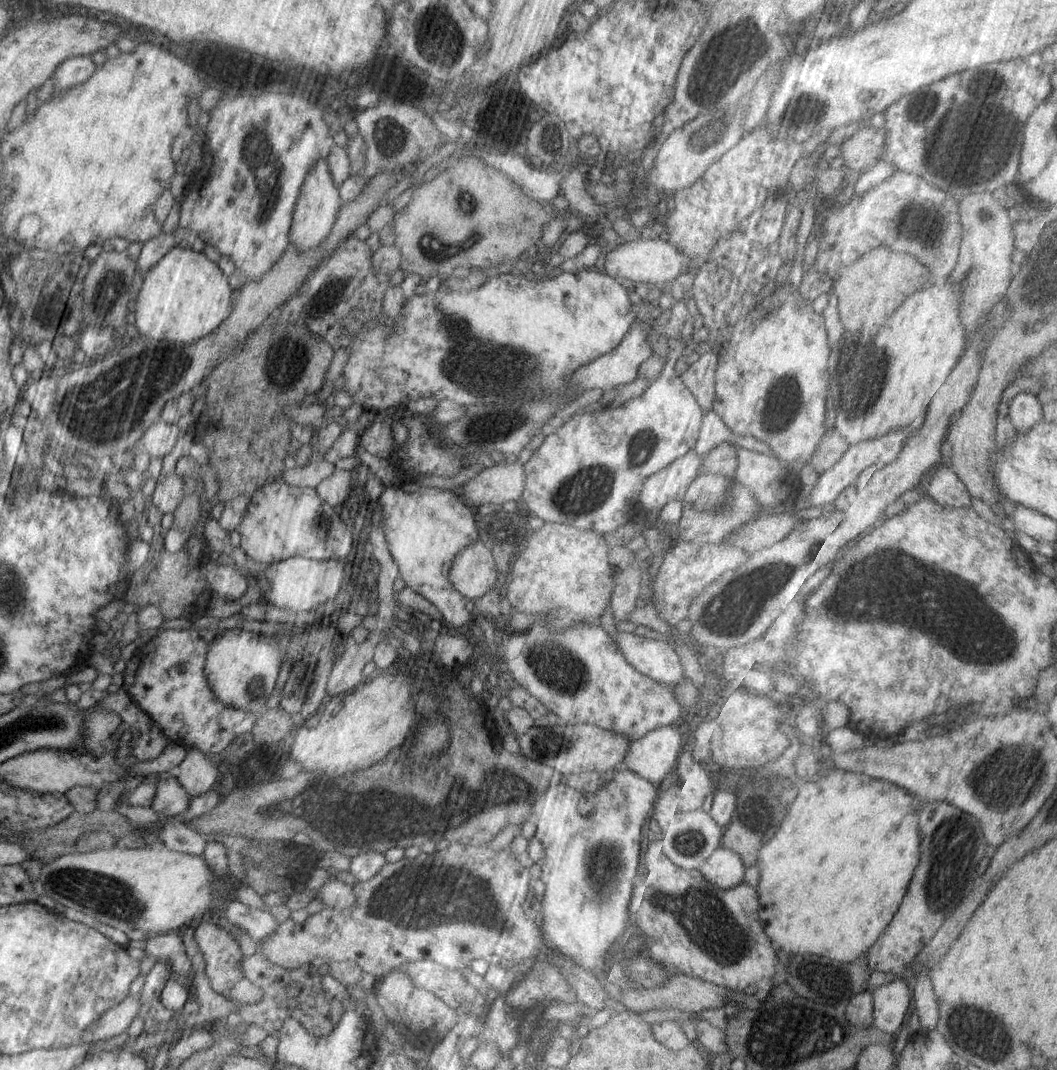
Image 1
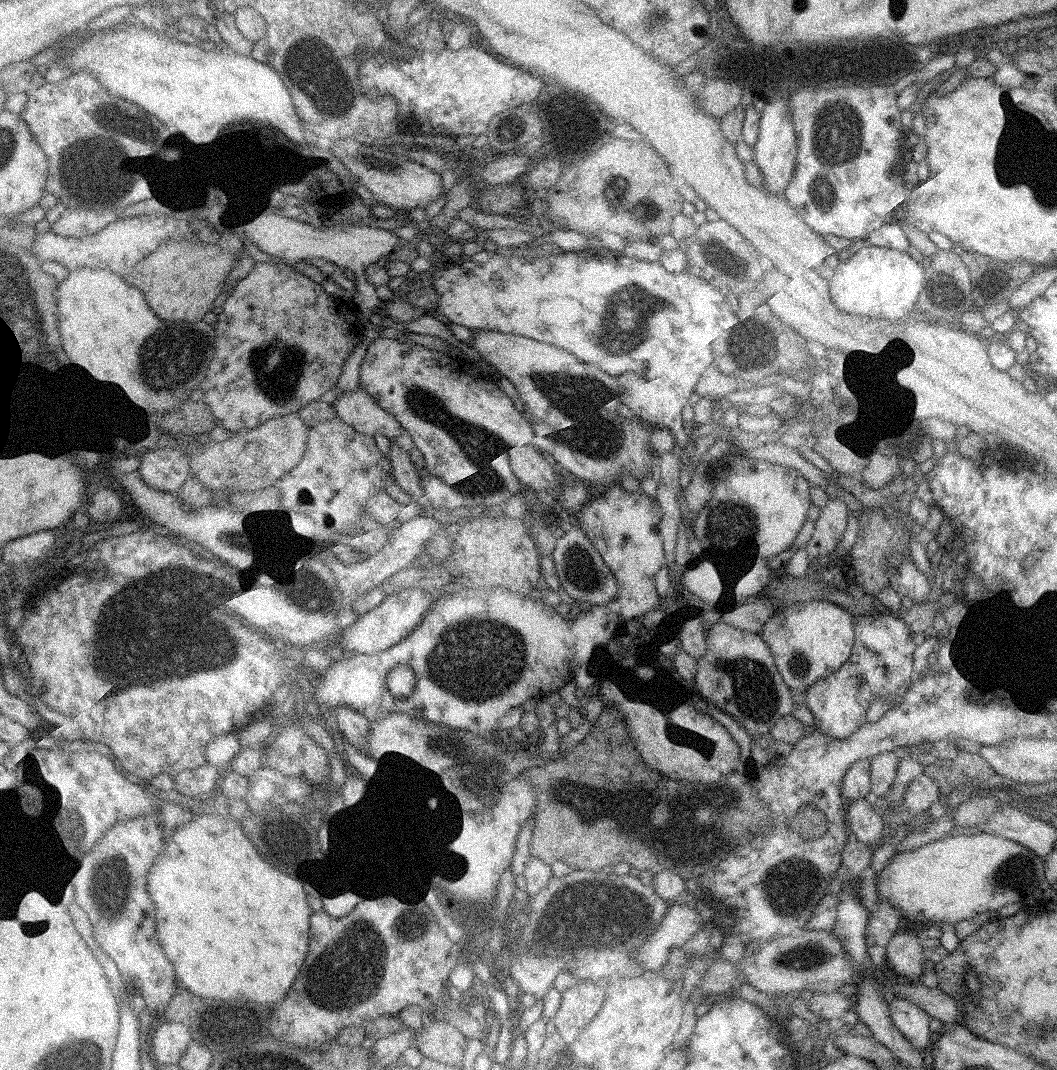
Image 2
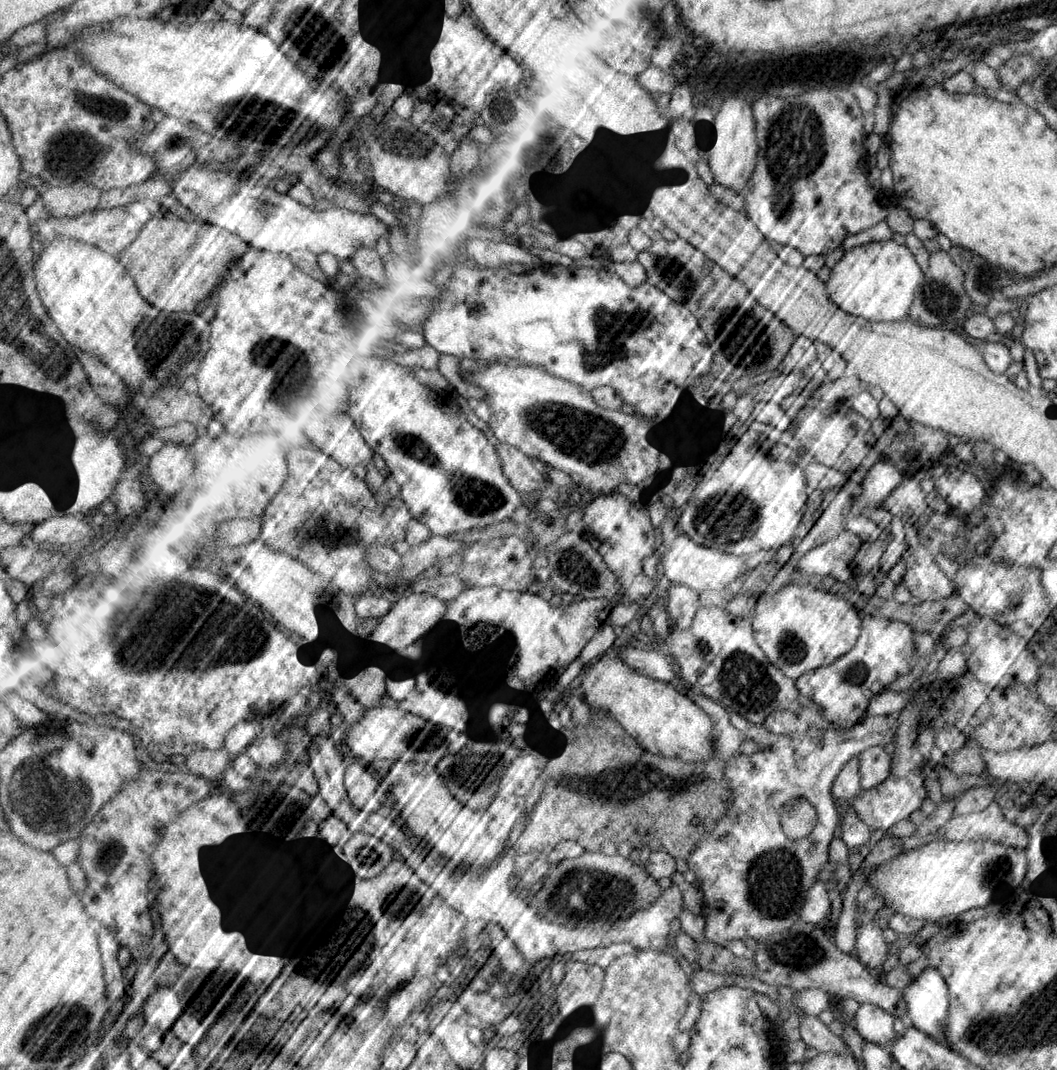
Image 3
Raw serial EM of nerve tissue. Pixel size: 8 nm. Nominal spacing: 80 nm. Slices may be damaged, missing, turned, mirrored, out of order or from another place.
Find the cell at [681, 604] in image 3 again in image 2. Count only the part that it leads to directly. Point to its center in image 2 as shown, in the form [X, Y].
[692, 637]

